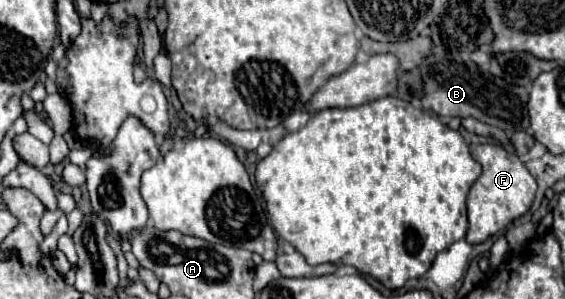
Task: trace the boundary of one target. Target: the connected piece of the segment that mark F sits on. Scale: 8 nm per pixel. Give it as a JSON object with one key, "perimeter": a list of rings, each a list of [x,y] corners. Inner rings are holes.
{"perimeter":[[[477,145],[473,147],[471,155],[481,163],[483,173],[473,183],[469,195],[467,195],[467,211],[469,211],[469,229],[467,229],[467,241],[469,243],[483,243],[491,235],[503,231],[511,221],[527,213],[527,209],[533,203],[537,183],[533,175],[527,171],[527,167],[519,161],[517,153],[509,153],[501,145]]]}

